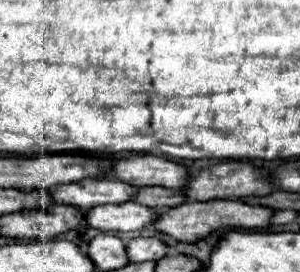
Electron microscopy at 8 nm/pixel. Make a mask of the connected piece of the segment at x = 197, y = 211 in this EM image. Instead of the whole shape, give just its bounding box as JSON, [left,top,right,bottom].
[153,199,273,243]

